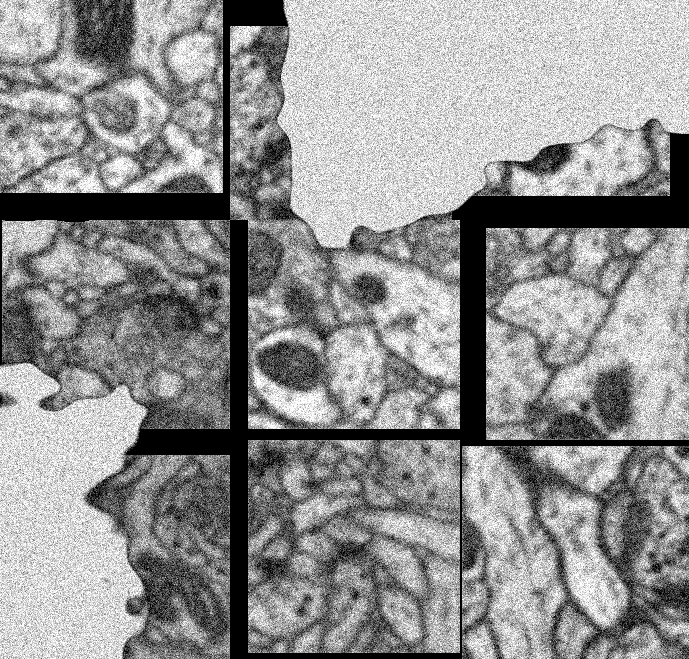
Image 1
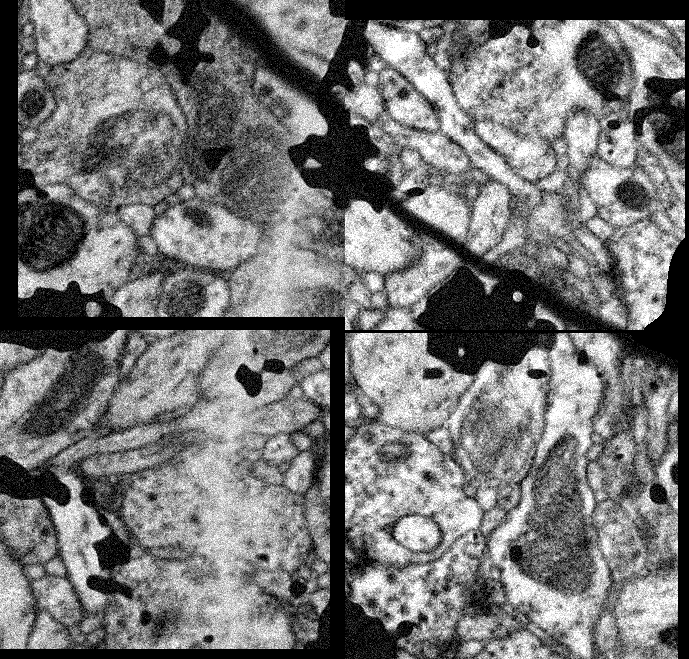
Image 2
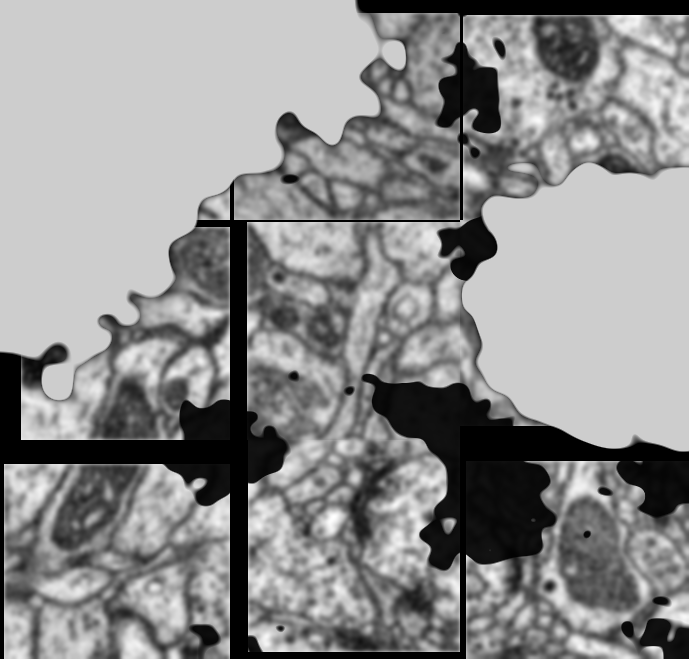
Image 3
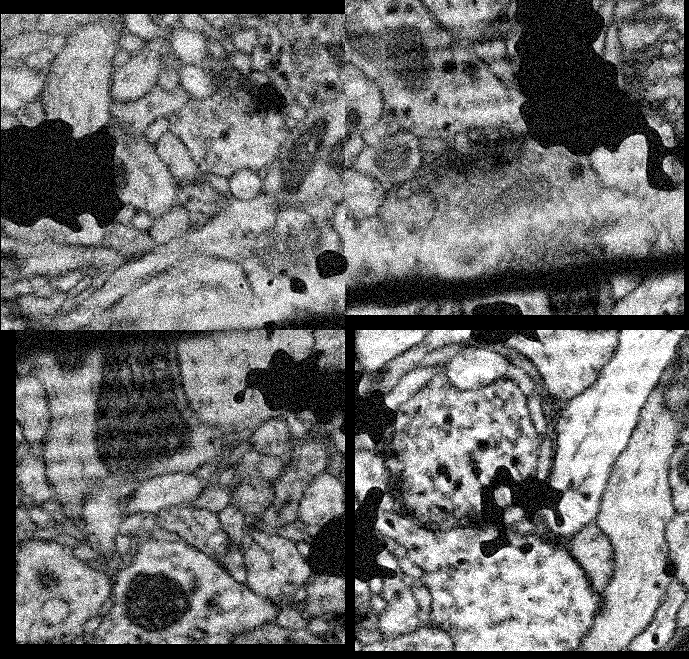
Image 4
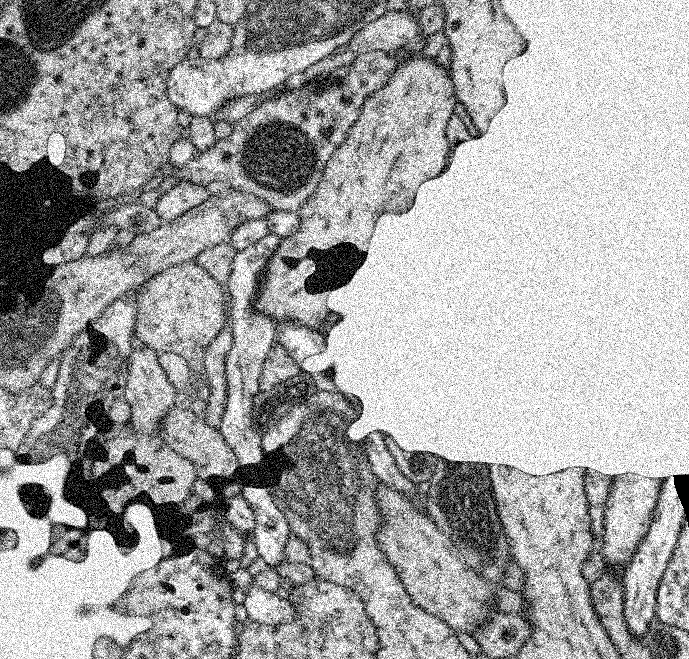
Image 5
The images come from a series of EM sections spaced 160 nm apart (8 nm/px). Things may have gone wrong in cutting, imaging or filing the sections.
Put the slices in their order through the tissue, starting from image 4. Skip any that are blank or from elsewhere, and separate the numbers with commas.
4, 1, 2, 3, 5

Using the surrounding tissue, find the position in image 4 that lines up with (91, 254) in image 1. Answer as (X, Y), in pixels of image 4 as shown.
(636, 1)

